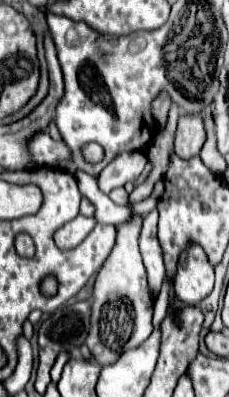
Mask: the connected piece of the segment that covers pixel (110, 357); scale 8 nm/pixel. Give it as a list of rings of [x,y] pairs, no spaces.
[[[133,215],[125,223],[117,225],[117,241],[111,249],[109,257],[101,265],[91,297],[91,329],[85,339],[93,359],[101,365],[113,363],[125,349],[133,349],[141,345],[149,331],[153,331],[153,295],[149,295],[149,283],[145,275],[145,265],[139,253],[139,231],[141,231],[141,215]]]

